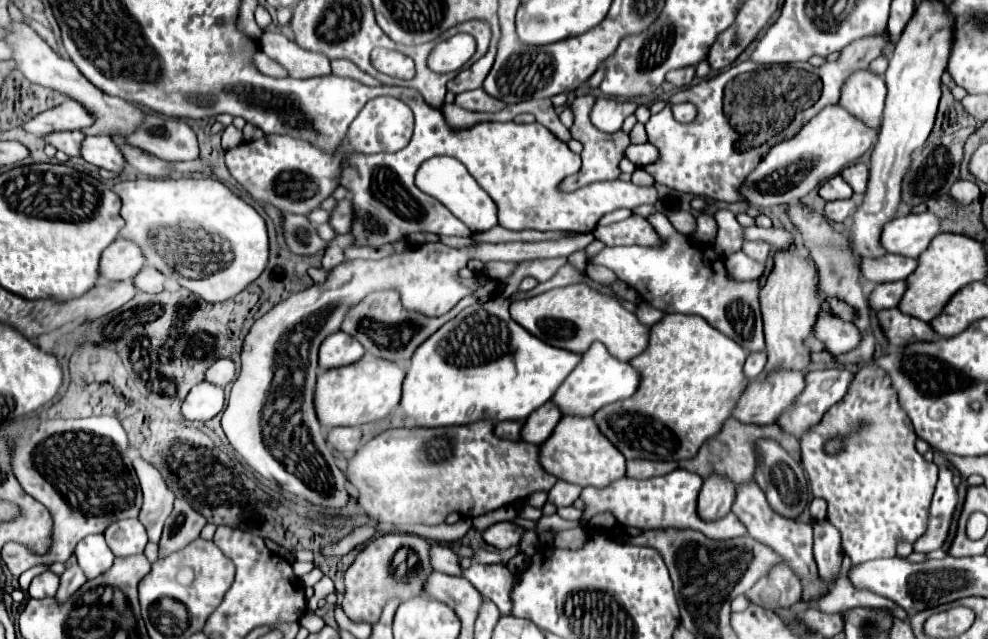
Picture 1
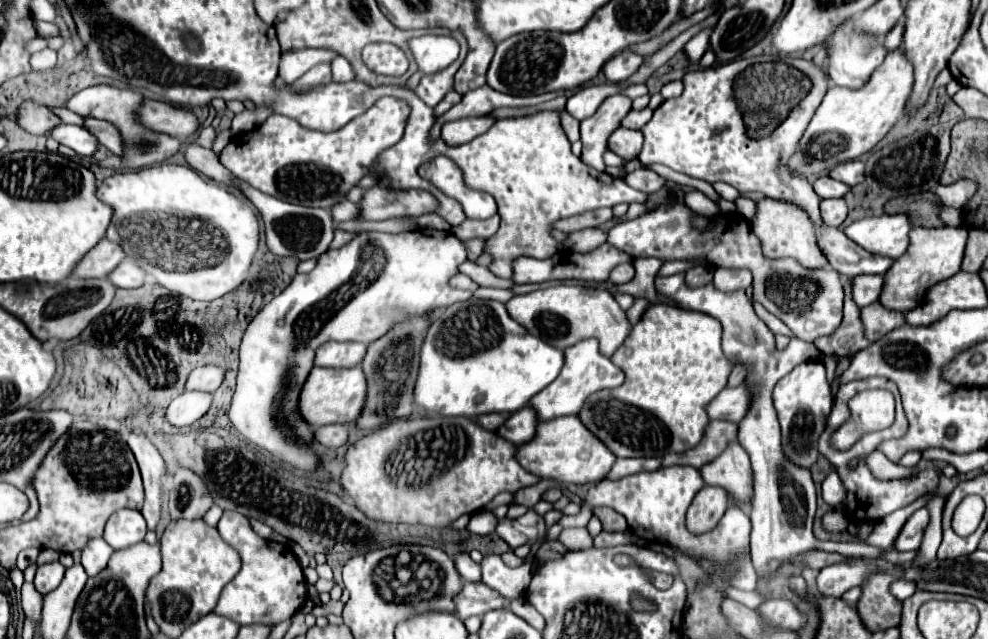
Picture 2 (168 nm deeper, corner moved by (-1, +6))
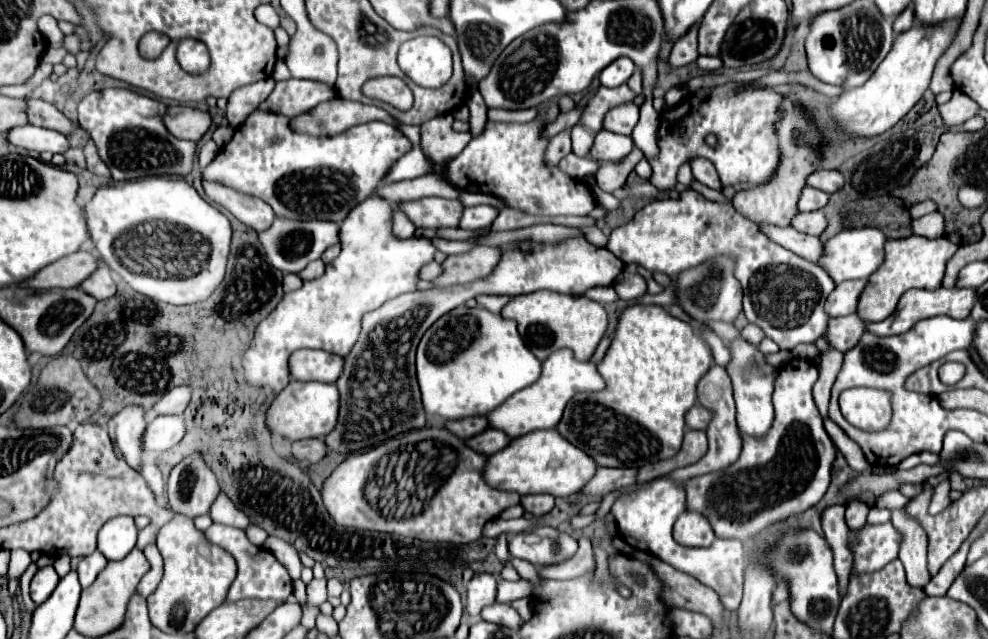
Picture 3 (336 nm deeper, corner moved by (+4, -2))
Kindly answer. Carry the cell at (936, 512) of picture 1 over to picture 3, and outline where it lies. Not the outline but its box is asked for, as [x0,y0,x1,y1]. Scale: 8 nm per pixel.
[850,523,900,573]

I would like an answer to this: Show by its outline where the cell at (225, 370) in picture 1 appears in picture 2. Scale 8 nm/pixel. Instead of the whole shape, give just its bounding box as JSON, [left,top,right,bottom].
[185,367,225,393]

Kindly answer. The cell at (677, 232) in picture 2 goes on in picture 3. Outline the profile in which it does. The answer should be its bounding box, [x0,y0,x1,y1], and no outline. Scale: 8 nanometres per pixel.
[606,189,836,351]

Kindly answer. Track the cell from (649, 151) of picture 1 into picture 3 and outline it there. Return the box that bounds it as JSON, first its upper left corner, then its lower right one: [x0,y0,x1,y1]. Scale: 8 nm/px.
[590,129,634,161]

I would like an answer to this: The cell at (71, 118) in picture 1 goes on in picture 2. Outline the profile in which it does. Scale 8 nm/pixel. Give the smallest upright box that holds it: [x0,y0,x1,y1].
[65,85,181,169]

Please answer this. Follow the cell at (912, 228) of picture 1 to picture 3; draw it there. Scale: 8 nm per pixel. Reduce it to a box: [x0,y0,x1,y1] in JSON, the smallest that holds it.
[820,227,886,281]

